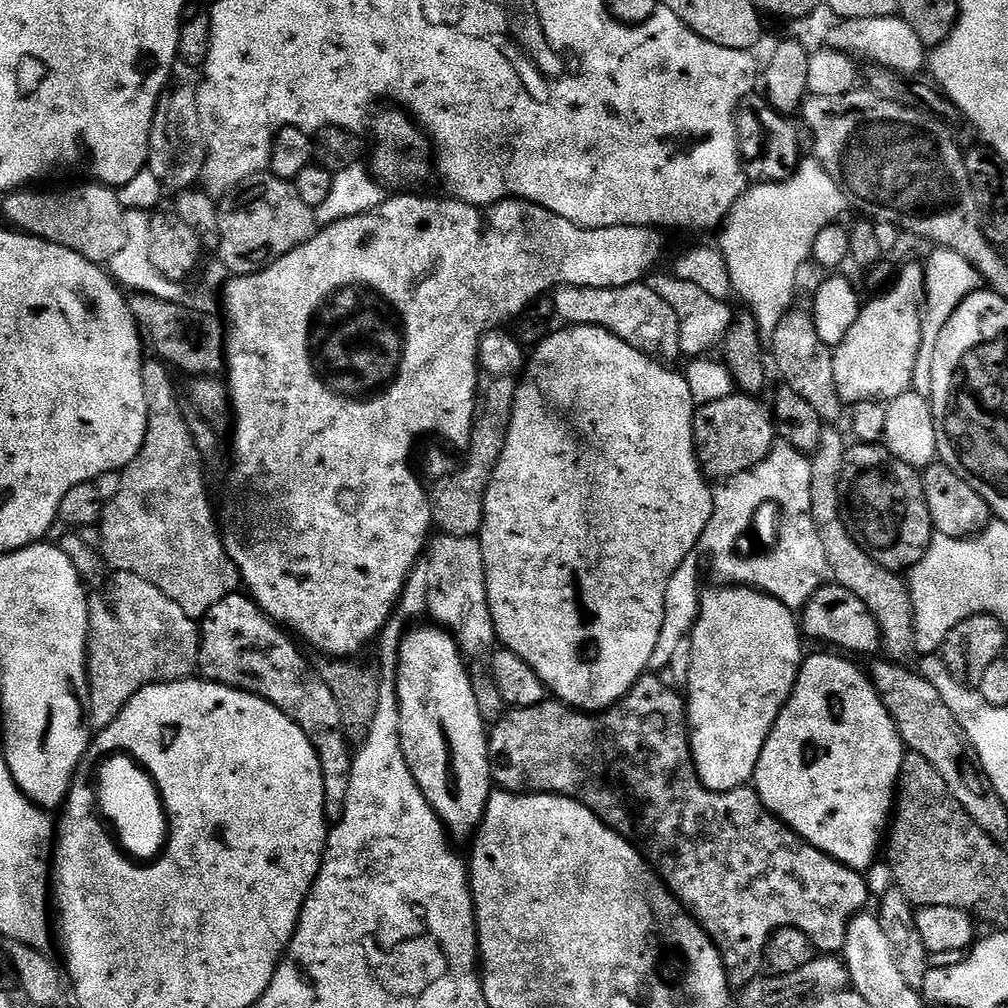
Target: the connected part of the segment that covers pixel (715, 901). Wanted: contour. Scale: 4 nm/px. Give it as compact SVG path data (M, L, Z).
M656 674L641 676L639 682L624 695L622 700L613 704L611 708L605 708L599 714L581 712L566 704L561 704L555 698L545 699L544 703L538 706L505 711L504 717L498 723L491 725L488 732L488 761L492 771L492 783L497 789L521 794L570 796L578 803L587 806L609 828L627 838L631 844L635 844L636 849L644 855L644 859L652 865L656 875L663 880L664 887L675 896L680 905L684 907L684 911L699 924L700 928L710 937L715 948L720 951L724 969L728 971L729 989L745 988L755 976L761 975L764 947L767 946L769 936L777 932L779 928L802 930L802 934L810 938L817 953L840 954L844 951L849 922L867 909L864 908L868 904L868 884L864 881L865 873L857 872L855 868L848 868L833 856L828 856L822 850L809 844L808 841L803 840L797 832L793 832L788 825L783 824L777 816L768 811L768 807L757 796L755 787L745 786L729 792L712 792L705 788L700 781L700 776L696 773L696 763L692 760L692 744L688 741L685 697L677 689L662 686Z

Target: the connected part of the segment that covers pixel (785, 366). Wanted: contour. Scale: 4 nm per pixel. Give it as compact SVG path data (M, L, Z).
M789 310L778 322L770 338L770 352L776 355L776 368L787 387L793 388L814 410L818 410L820 419L825 422L836 422L842 409L842 401L834 386L833 349L823 344L815 328L813 317L806 311Z

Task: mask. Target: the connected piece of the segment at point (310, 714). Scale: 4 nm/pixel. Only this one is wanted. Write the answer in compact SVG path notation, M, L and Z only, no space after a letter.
M233 594L222 598L218 606L210 606L199 630L199 675L213 684L262 697L308 735L324 775L324 815L332 822L340 820L350 790L354 756L344 737L342 718L338 718L338 702L334 702L330 686L322 682L310 660L308 664L307 658L296 649L297 641L247 594Z

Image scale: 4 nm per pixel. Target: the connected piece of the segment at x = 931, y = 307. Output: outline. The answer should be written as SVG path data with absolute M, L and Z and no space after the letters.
M936 248L933 256L924 264L924 325L922 326L922 346L918 350L918 362L914 366L914 378L912 379L911 391L920 396L931 397L932 379L932 348L938 342L938 334L942 326L950 318L950 314L957 306L974 291L981 287L980 275L962 259L958 254L948 252L944 248Z

